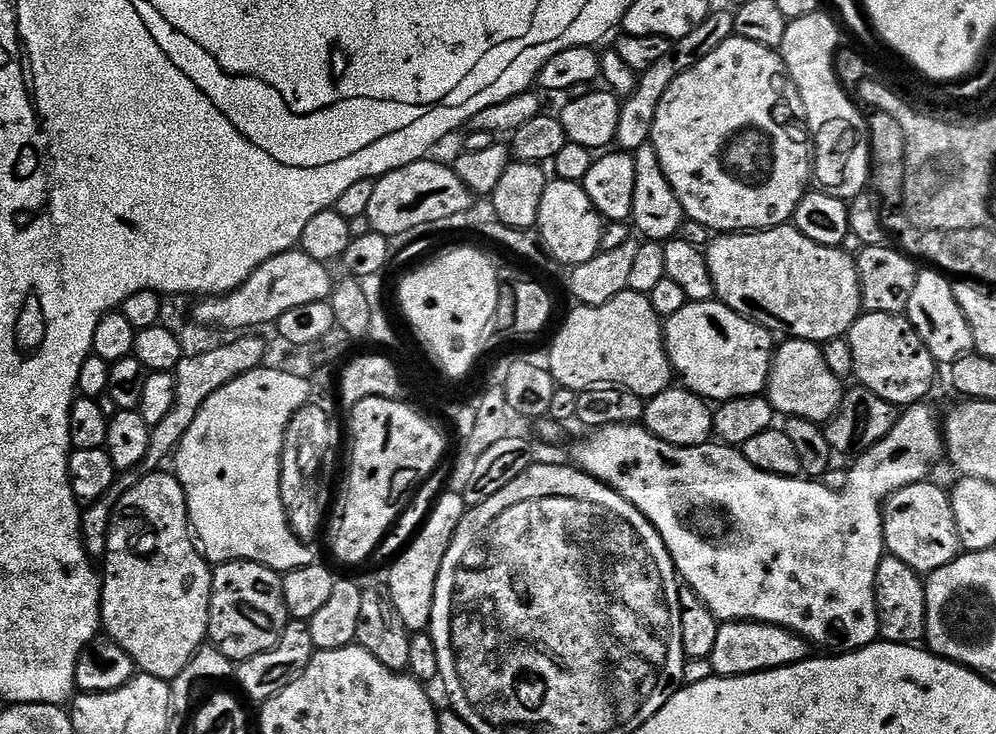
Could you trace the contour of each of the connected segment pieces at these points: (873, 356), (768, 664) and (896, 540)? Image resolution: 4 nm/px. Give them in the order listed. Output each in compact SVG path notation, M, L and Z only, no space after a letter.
M864 312L853 322L846 338L850 342L850 350L854 350L855 379L863 387L869 388L874 394L878 394L878 398L882 398L894 406L919 404L925 399L924 395L931 390L932 383L936 380L938 365L935 358L930 354L930 350L926 350L922 338L918 338L918 334L907 315L895 316L894 314Z
M727 621L718 632L708 664L711 671L723 678L744 676L754 672L768 671L798 664L809 655L809 645L803 637L774 624L759 624L756 621Z
M936 482L906 486L884 505L884 542L887 551L921 574L931 574L961 555L952 501Z

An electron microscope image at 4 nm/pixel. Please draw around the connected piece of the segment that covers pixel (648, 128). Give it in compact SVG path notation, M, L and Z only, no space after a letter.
M709 11L706 22L702 22L702 26L690 30L690 34L675 41L670 54L665 54L660 61L654 62L654 66L650 66L650 70L639 73L636 89L632 91L631 97L625 99L620 105L615 147L621 152L634 154L644 144L649 143L654 130L654 114L658 114L658 102L662 102L662 94L666 94L666 90L670 90L670 86L674 86L674 78L686 74L686 70L690 70L694 66L698 66L698 62L702 62L702 58L706 58L706 54L718 50L718 46L722 46L722 42L729 40L733 34L734 16L731 11Z

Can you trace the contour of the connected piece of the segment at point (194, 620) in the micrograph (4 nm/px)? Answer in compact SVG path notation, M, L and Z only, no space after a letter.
M171 471L141 475L138 486L118 502L108 528L108 552L102 567L100 618L107 639L122 646L143 675L169 682L175 681L175 676L183 677L188 663L208 640L213 569L194 539L184 487Z

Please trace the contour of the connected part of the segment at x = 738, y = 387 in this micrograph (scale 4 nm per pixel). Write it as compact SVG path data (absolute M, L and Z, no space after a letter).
M719 299L698 300L689 302L678 314L674 314L663 325L664 343L668 350L668 359L677 377L680 376L683 387L708 402L723 402L742 398L743 396L759 396L768 387L768 376L772 372L774 355L773 333L761 324L755 324L744 316L730 310Z

